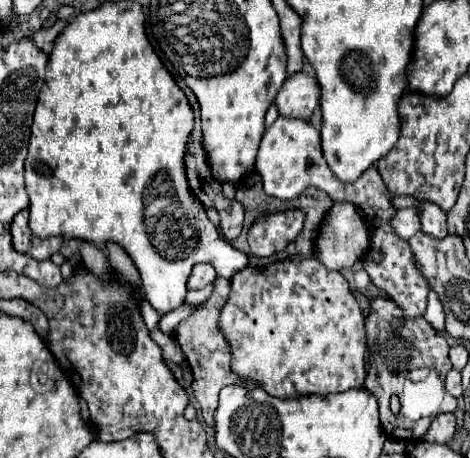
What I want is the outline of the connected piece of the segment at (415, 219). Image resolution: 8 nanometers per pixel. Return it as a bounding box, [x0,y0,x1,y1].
[392,207,420,239]

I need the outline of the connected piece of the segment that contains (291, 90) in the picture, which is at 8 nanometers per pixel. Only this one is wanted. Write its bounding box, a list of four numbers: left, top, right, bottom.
[276,71,320,119]

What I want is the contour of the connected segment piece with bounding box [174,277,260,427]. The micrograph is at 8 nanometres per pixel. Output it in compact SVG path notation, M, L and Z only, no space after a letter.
M216 277L214 281L216 291L212 293L212 297L200 305L200 309L186 321L182 321L176 327L176 341L182 347L192 373L194 373L194 381L192 381L192 391L194 397L200 403L200 411L204 417L204 423L208 427L214 427L214 411L218 407L218 393L224 385L244 385L248 389L258 389L260 383L256 381L246 381L242 377L238 377L232 369L230 369L230 349L228 343L224 343L224 337L220 335L220 327L218 327L218 317L220 317L220 307L226 303L228 299L228 291L230 291L230 281L226 281L224 277Z

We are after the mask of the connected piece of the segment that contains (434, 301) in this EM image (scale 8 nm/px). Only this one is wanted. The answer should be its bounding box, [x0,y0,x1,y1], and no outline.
[424,293,444,331]

